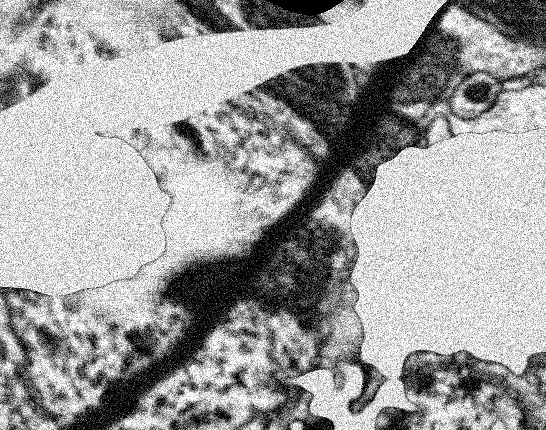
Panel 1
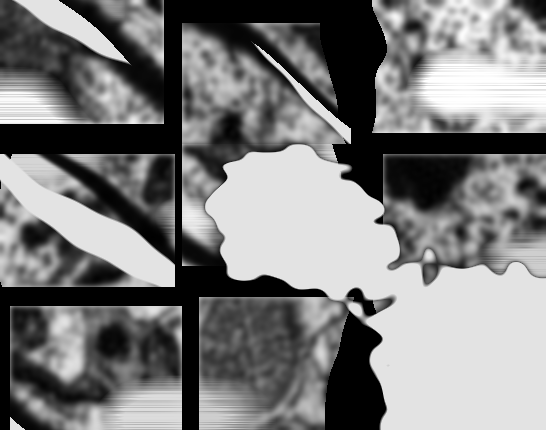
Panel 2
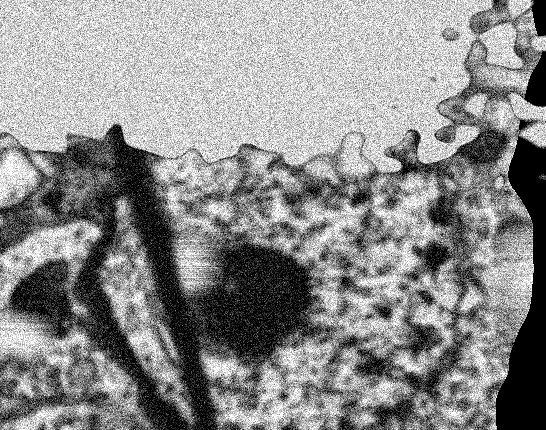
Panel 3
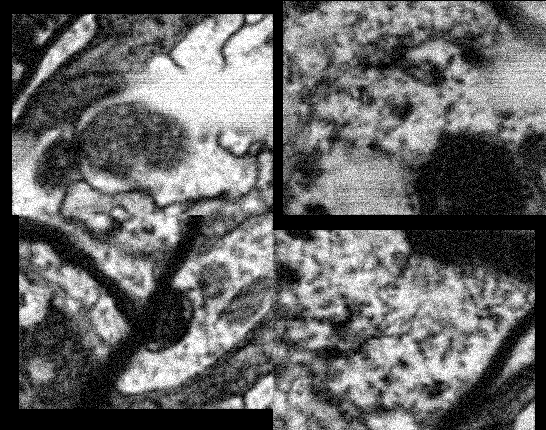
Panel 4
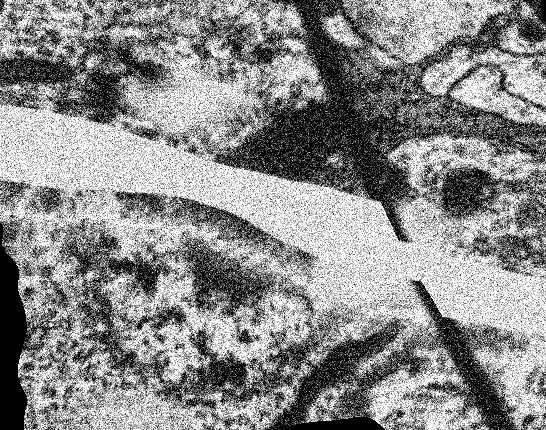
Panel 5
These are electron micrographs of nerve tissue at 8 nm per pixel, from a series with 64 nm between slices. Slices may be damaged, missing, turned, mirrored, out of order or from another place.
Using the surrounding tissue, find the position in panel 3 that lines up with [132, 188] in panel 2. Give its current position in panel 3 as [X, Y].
[50, 351]

